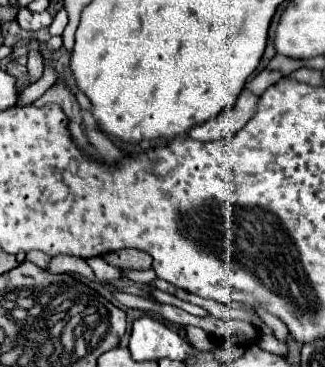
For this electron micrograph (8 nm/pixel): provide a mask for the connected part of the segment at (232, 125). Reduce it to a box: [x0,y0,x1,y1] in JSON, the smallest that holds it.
[189,90,259,142]

